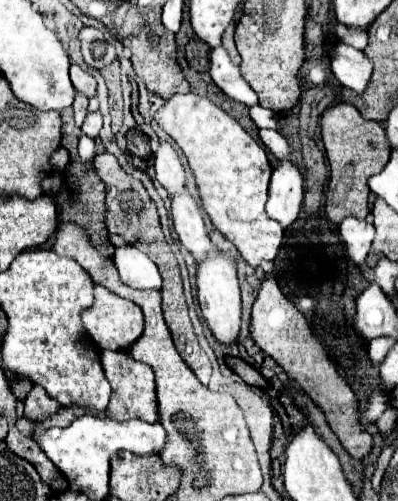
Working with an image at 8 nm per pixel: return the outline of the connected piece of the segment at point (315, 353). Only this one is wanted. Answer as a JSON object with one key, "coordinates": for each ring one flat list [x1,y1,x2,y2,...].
{"coordinates":[[266,274,260,282,260,290,250,314,250,334,254,342,268,356,272,356,274,362,320,406,342,446,354,458,362,458,364,454,368,454,372,448,372,436,368,432,362,432,358,424,358,402,352,388,338,374,322,342,312,334,304,314,282,294,274,274]]}

